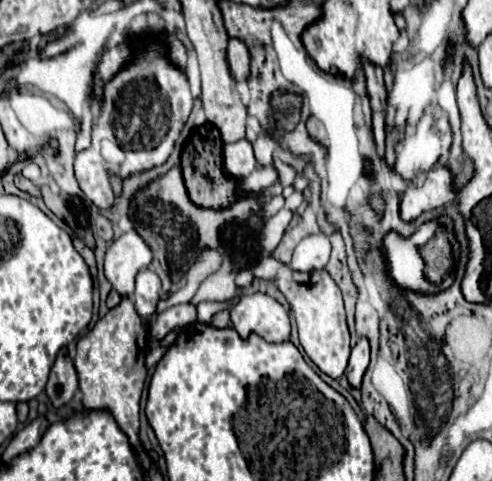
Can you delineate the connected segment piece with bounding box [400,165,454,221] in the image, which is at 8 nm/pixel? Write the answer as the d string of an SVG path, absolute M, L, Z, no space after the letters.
M432 167L430 171L422 173L422 187L416 187L414 181L408 181L408 189L400 195L402 197L402 219L412 221L422 211L434 209L454 199L450 189L450 171L446 167Z

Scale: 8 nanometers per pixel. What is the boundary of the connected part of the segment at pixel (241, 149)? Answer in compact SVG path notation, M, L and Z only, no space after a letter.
M240 139L224 147L224 171L230 177L246 177L256 169L258 161L252 151L252 143L248 139Z

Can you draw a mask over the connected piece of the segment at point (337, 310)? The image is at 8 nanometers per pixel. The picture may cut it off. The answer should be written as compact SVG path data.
M262 257L260 261L255 261L252 264L252 273L260 279L268 279L278 285L280 293L286 297L286 301L292 307L300 343L306 355L314 361L314 365L322 373L338 381L346 373L350 359L350 331L346 325L346 313L344 313L340 289L336 287L332 277L324 269L312 273L296 273L272 257Z

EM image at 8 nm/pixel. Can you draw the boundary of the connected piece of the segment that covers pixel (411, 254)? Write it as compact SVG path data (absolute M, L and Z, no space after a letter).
M424 223L410 237L396 231L390 231L384 237L384 261L388 265L388 277L396 287L420 295L432 295L430 283L424 281L424 261L418 253L418 247L426 241L426 231L432 227L432 223Z

